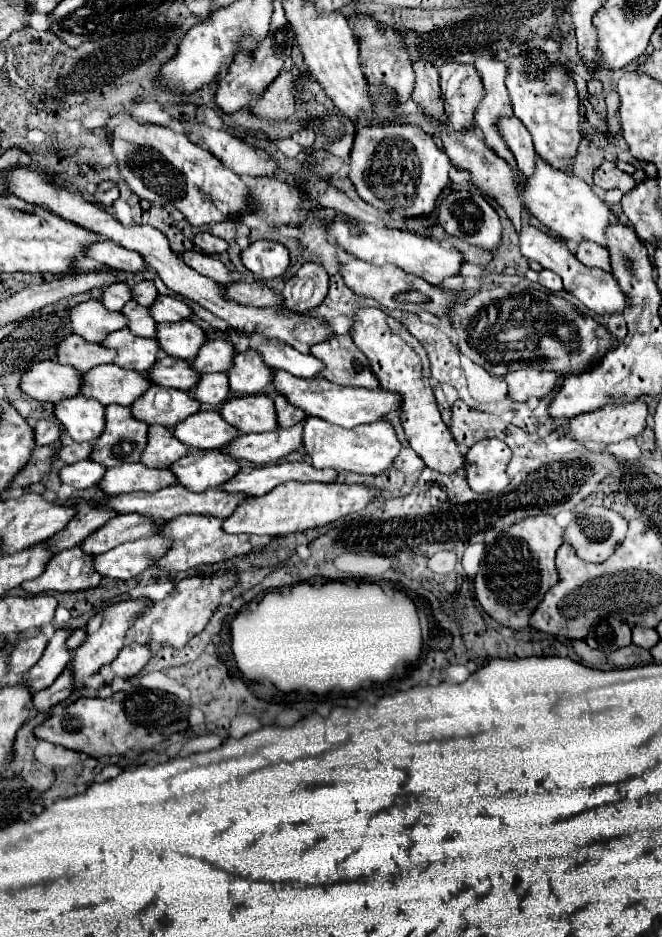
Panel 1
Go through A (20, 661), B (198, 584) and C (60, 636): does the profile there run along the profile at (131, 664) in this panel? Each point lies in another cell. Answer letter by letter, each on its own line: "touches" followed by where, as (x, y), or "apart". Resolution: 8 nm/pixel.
A: apart
B: touches (138, 643)
C: apart

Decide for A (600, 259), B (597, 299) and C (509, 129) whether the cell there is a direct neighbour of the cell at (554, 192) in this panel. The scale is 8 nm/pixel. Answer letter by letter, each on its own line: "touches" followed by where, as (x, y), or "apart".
A: touches (590, 241)
B: touches (563, 237)
C: touches (523, 172)

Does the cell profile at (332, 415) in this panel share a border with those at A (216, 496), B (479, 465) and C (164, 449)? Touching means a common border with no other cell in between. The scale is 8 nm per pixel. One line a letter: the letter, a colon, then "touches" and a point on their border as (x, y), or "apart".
A: apart
B: apart
C: apart

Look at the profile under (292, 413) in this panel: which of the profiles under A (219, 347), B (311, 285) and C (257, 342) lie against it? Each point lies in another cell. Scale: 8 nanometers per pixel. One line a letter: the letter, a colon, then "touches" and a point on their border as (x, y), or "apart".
A: apart
B: apart
C: apart

